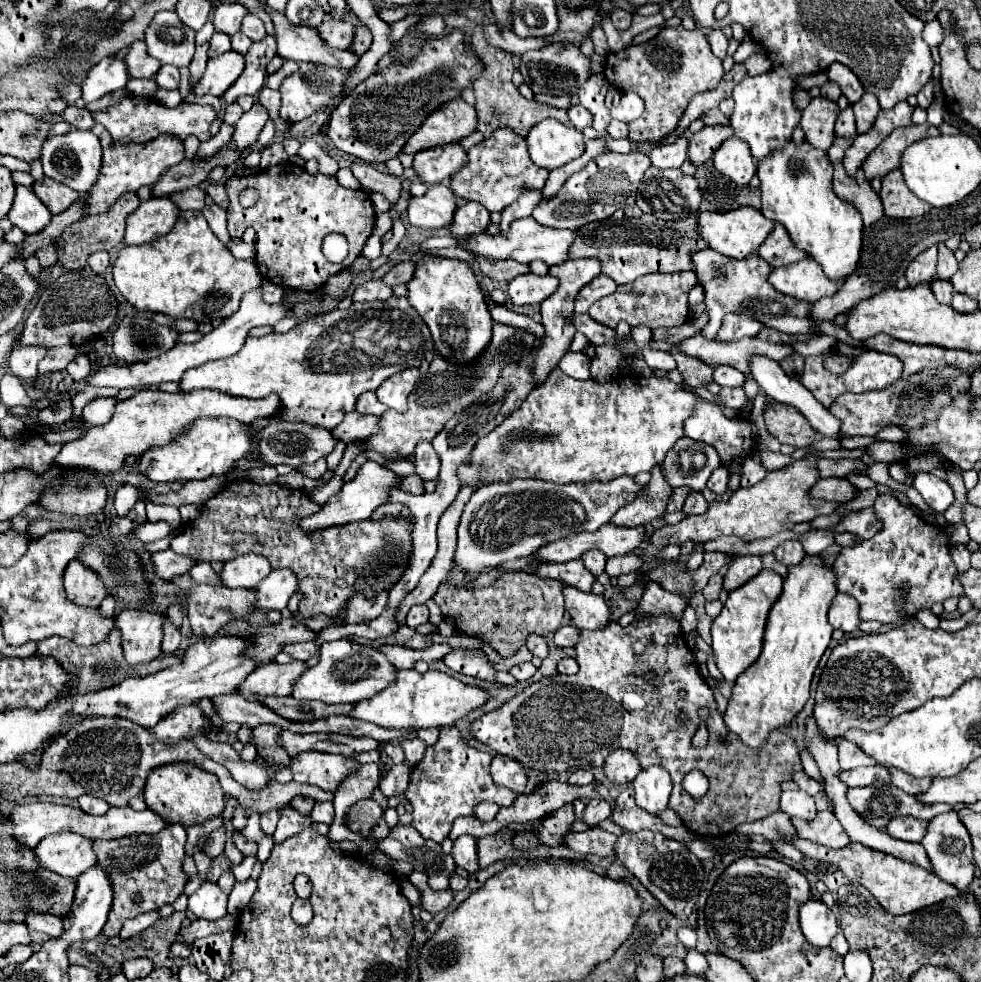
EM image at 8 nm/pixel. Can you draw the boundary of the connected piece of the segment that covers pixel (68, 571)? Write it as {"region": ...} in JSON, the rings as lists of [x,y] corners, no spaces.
{"region":[[[71,560],[69,568],[65,568],[65,594],[77,606],[97,608],[105,598],[105,586],[95,572],[81,562]]]}

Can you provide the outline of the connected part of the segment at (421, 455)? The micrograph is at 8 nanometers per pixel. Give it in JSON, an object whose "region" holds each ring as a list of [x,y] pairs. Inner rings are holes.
{"region":[[[419,442],[415,448],[415,468],[421,478],[435,480],[439,476],[439,456],[433,452],[431,442]]]}

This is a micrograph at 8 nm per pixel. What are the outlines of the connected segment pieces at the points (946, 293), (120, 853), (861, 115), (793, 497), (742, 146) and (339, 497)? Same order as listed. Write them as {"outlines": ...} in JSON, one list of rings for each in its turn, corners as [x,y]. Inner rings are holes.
{"outlines":[[[[935,280],[931,284],[931,290],[937,298],[939,304],[951,304],[951,296],[953,296],[953,286],[951,282],[945,282],[945,280]]],[[[173,824],[173,826],[165,826],[157,834],[137,834],[129,838],[93,842],[97,866],[105,870],[113,886],[113,904],[109,910],[107,924],[103,928],[105,938],[117,936],[127,918],[135,918],[139,914],[159,910],[165,904],[173,904],[181,896],[183,886],[187,882],[187,876],[181,870],[185,836],[187,836],[185,828]],[[135,896],[141,896],[141,900],[135,900]]],[[[865,92],[861,96],[861,100],[853,104],[853,112],[855,112],[855,122],[857,122],[857,132],[859,134],[867,132],[873,126],[873,120],[875,120],[879,110],[881,108],[877,104],[877,98],[873,94],[869,94],[869,92]]],[[[809,456],[809,458],[805,458],[805,460],[797,460],[797,462],[795,462],[793,466],[789,466],[789,468],[781,468],[781,470],[777,470],[777,472],[769,472],[769,474],[767,474],[761,482],[757,482],[755,486],[751,486],[751,488],[739,488],[739,490],[735,490],[735,492],[731,494],[731,498],[709,504],[709,510],[707,510],[705,514],[701,514],[701,516],[687,516],[687,518],[683,518],[683,520],[681,520],[679,524],[675,524],[675,526],[663,526],[663,528],[655,530],[653,536],[651,536],[649,540],[655,542],[655,540],[661,538],[661,546],[669,546],[669,544],[685,544],[687,540],[691,540],[691,542],[695,542],[695,544],[705,544],[705,542],[717,540],[717,538],[721,538],[721,536],[737,536],[737,538],[741,538],[743,542],[749,544],[749,542],[755,542],[755,540],[771,538],[771,536],[775,536],[775,534],[779,534],[779,532],[787,532],[787,530],[791,530],[791,528],[793,528],[795,524],[799,524],[799,522],[809,522],[809,520],[813,520],[813,518],[817,518],[817,516],[833,514],[833,512],[841,506],[839,502],[813,500],[813,498],[807,496],[809,488],[819,480],[815,462],[817,462],[817,458]]],[[[735,136],[727,138],[717,148],[717,152],[713,154],[713,164],[717,172],[729,176],[741,186],[747,186],[757,172],[757,160],[753,160],[749,146],[743,140],[737,140]]],[[[367,460],[359,472],[355,474],[353,480],[345,482],[341,486],[341,490],[337,494],[333,494],[319,512],[315,512],[313,516],[307,518],[297,518],[297,524],[305,530],[305,532],[317,532],[317,530],[325,530],[331,526],[339,526],[339,524],[349,524],[349,522],[359,522],[359,520],[367,520],[371,516],[371,512],[379,506],[385,504],[389,498],[389,490],[399,486],[399,476],[385,470],[383,466],[379,466],[373,460]]]]}

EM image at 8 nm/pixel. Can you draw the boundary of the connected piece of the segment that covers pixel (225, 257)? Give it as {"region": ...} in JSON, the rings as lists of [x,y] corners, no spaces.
{"region":[[[181,212],[169,234],[141,246],[121,248],[113,262],[113,280],[137,310],[207,322],[237,312],[243,294],[259,286],[261,274],[253,260],[237,260],[227,250],[201,212]]]}

